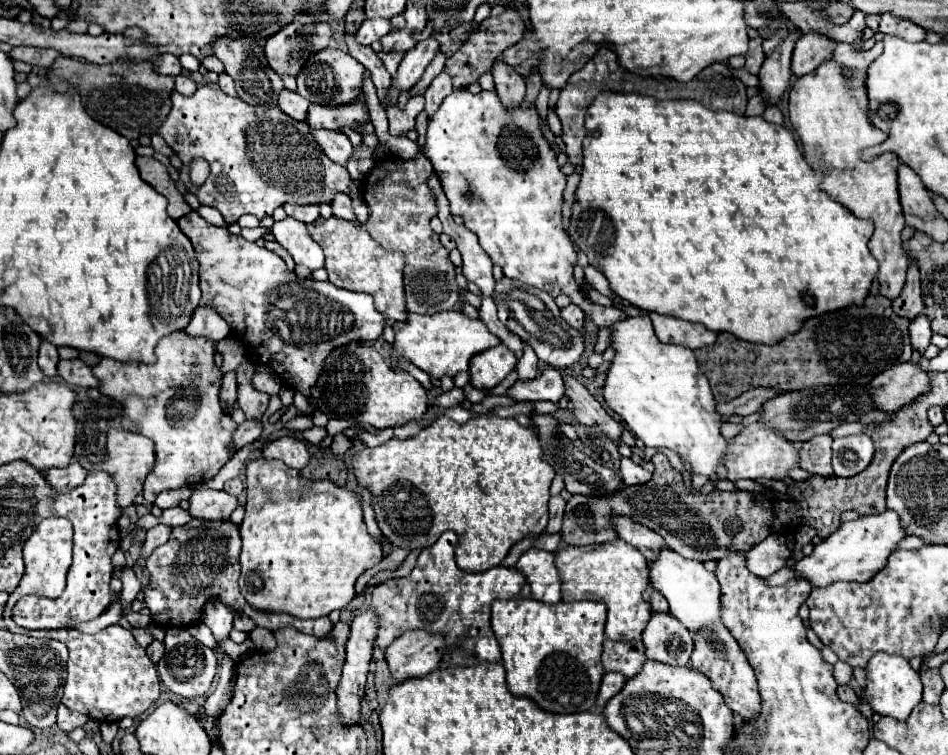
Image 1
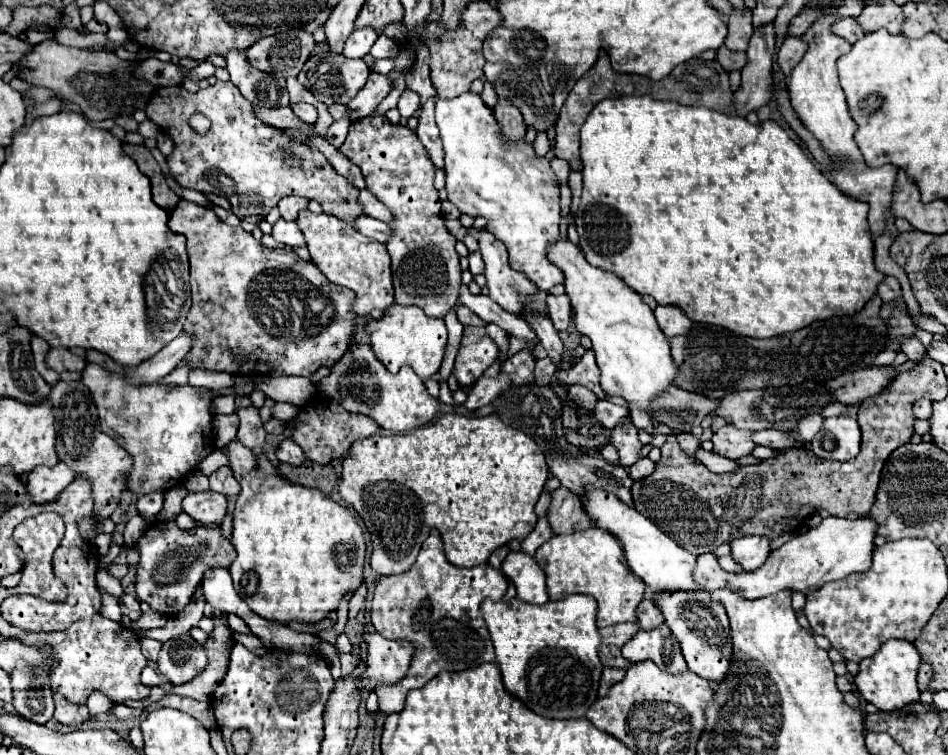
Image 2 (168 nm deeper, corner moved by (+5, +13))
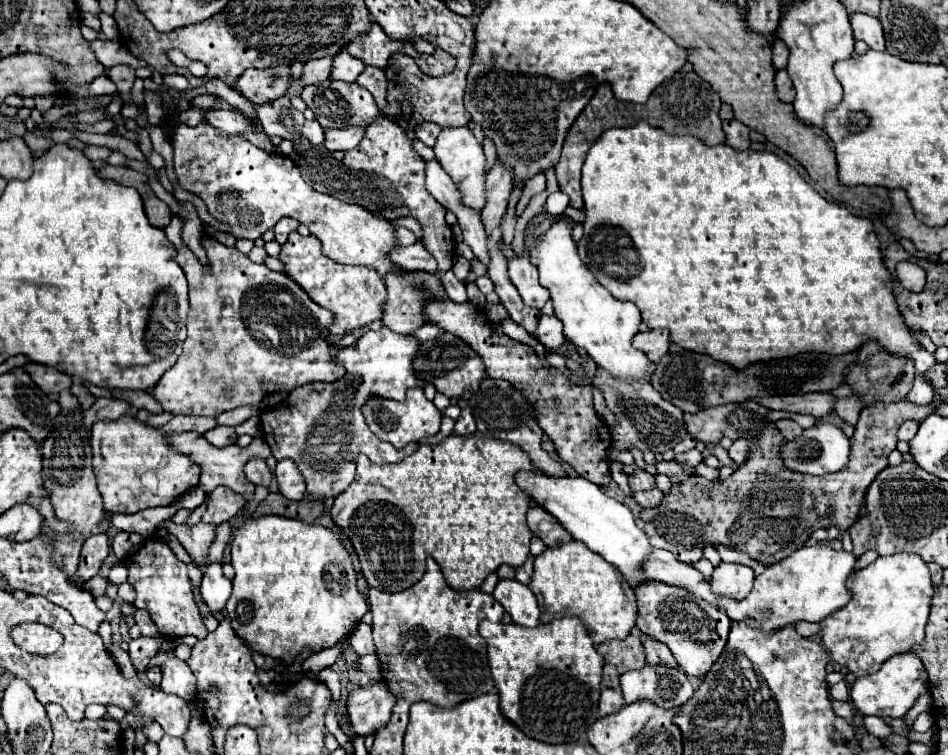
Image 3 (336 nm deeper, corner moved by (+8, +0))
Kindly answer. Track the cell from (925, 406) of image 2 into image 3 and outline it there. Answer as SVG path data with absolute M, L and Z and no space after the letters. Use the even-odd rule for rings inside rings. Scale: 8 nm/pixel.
M906 420L906 422L900 426L900 430L898 430L898 438L910 442L910 440L916 436L916 432L918 432L918 422Z

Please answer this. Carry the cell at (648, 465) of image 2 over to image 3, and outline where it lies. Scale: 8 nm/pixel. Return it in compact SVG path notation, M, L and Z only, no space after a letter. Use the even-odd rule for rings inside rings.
M652 486L650 490L644 492L634 492L634 500L642 506L642 508L650 508L650 506L658 506L658 502L662 500L662 492L658 486Z

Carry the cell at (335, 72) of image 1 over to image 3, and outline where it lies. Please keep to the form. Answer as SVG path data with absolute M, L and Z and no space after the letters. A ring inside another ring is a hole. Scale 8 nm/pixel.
M328 78L324 82L304 86L300 98L306 102L306 106L314 112L316 120L324 128L346 128L346 126L354 126L354 124L368 126L380 114L372 94L358 82L342 82L342 80Z

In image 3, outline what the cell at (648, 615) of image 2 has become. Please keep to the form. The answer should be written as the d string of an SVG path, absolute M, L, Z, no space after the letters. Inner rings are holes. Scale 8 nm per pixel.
M638 634L642 646L644 646L644 652L646 652L646 662L648 664L668 664L668 666L676 666L674 662L674 656L670 654L668 646L664 642L656 642L654 638L646 636L646 634Z

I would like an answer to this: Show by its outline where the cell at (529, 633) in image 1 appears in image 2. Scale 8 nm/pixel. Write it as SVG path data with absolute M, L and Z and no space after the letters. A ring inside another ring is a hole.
M567 595L565 599L559 599L559 601L547 601L545 605L529 605L529 603L523 603L519 601L517 597L511 599L511 601L491 601L491 599L485 599L481 603L481 611L483 611L483 619L487 623L487 629L491 633L491 641L495 645L495 659L497 659L497 665L501 669L501 675L503 675L503 685L505 689L515 695L519 701L523 701L523 705L527 709L531 709L533 713L541 715L541 717L549 717L549 719L579 719L579 717L585 717L589 705L593 705L593 701L597 701L597 689L599 689L599 679L601 679L601 671L603 671L603 665L599 661L599 645L601 645L601 639L599 639L599 631L597 631L597 625L595 625L595 611L597 611L597 603L593 597L589 595Z

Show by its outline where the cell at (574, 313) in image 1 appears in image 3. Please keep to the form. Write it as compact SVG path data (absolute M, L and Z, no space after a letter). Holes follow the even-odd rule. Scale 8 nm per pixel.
M540 316L540 326L536 334L538 342L544 344L548 350L556 350L564 344L564 332L562 332L562 322L556 316Z

